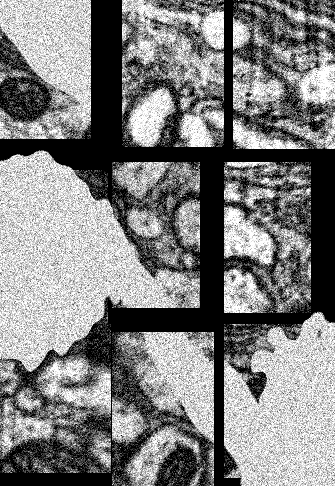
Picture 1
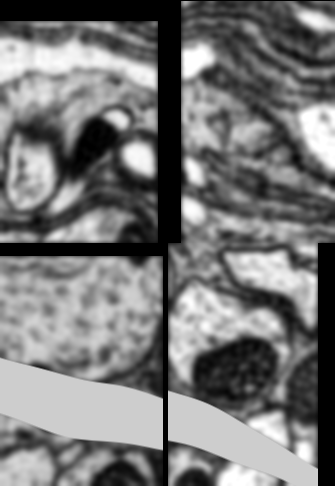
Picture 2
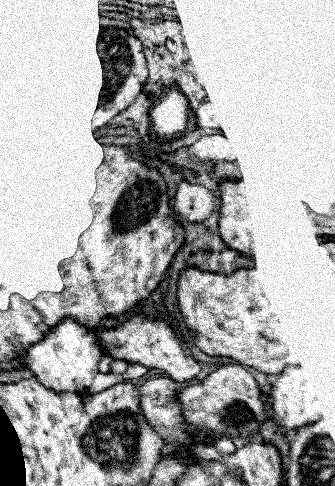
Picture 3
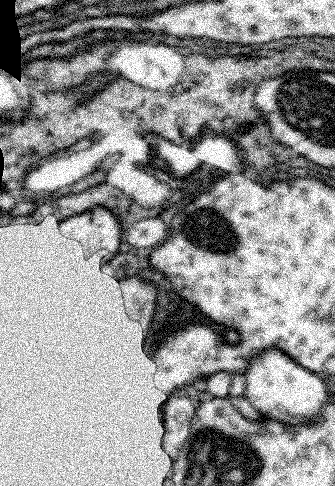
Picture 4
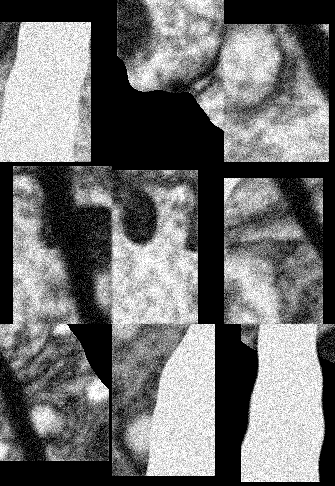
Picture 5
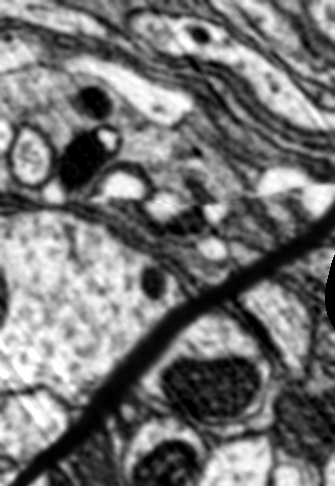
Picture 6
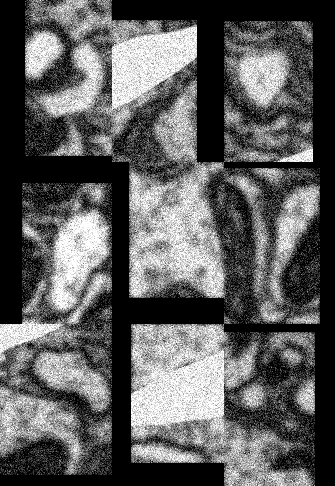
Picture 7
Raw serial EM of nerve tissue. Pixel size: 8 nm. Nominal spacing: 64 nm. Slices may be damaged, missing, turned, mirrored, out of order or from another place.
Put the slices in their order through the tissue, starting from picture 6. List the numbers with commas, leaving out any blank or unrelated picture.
6, 2, 7, 5, 1, 4, 3

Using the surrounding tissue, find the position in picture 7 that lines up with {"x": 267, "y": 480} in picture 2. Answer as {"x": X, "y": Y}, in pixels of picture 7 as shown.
{"x": 92, "y": 267}

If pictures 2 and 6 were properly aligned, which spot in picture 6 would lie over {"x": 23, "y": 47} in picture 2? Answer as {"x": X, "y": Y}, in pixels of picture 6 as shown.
{"x": 42, "y": 45}

